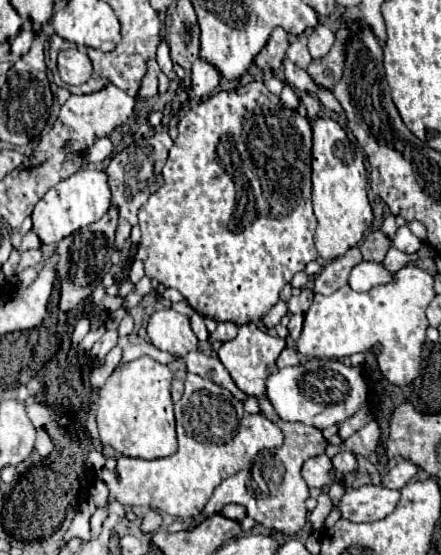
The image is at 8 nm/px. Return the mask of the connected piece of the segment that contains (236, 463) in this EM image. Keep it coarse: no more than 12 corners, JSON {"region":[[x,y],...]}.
{"region":[[187,374],[177,446],[101,469],[109,502],[187,520],[283,434]]}

